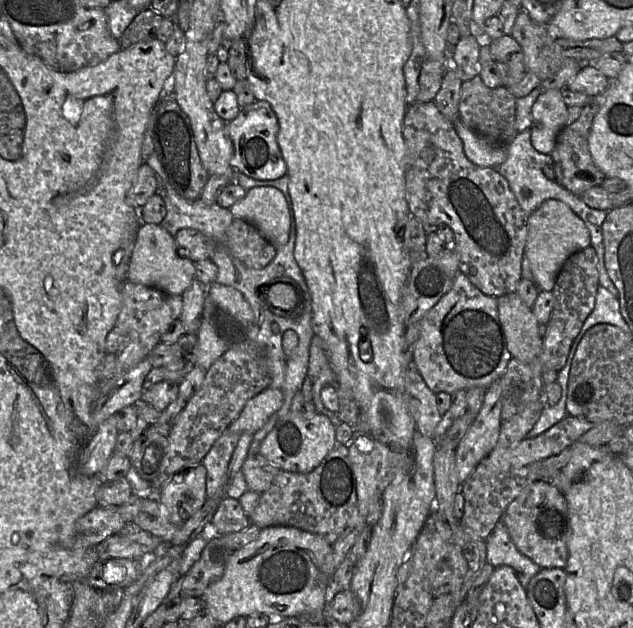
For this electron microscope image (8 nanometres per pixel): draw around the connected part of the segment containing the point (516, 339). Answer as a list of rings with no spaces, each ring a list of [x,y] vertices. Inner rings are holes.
[[[518,293],[497,298],[498,316],[512,358],[532,362],[542,351],[539,323],[532,308],[524,304]]]

